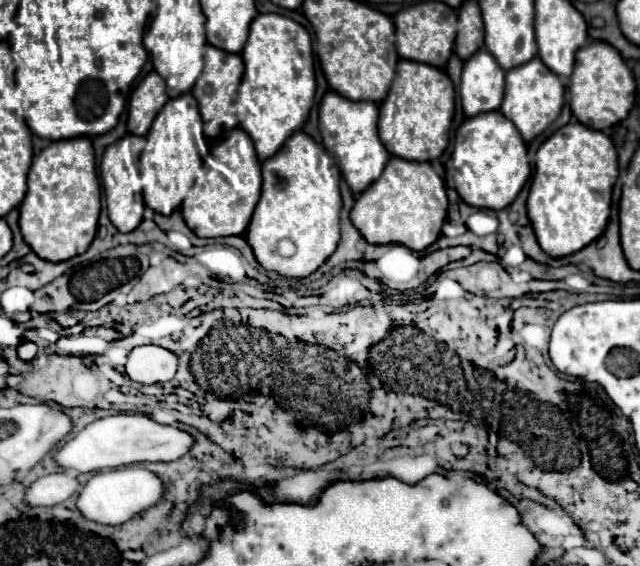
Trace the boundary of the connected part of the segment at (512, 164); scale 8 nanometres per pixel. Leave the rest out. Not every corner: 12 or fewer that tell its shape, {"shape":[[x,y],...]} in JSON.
{"shape":[[497,110],[465,120],[451,176],[465,204],[507,208],[531,176]]}

